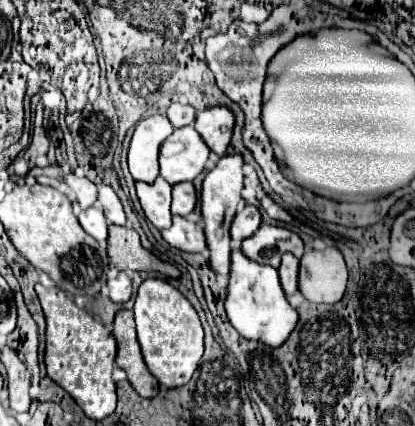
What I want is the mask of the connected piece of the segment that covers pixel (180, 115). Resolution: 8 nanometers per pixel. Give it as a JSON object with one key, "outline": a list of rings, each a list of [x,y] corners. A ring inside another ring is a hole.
{"outline":[[[173,103],[167,109],[167,117],[175,127],[185,127],[191,125],[195,121],[195,109],[189,105],[181,105],[181,103]]]}

